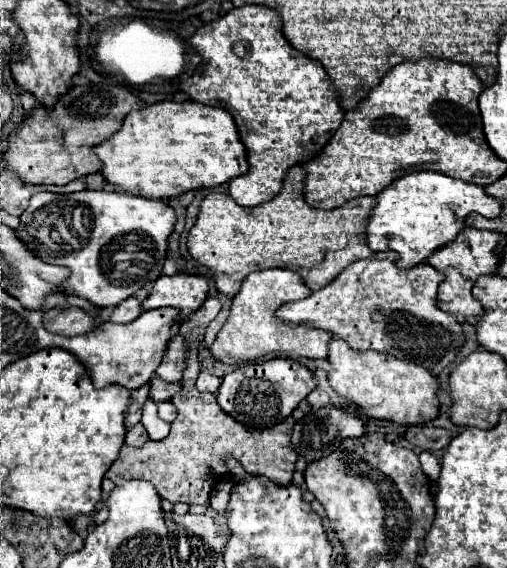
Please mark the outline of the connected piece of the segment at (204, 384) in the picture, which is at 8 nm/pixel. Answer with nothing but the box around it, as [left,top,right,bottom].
[196,373,220,393]

